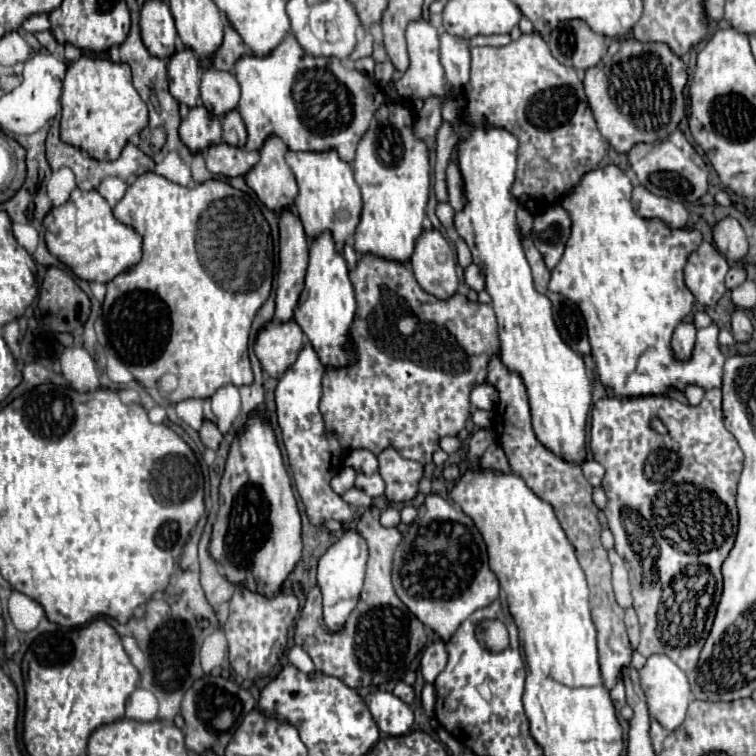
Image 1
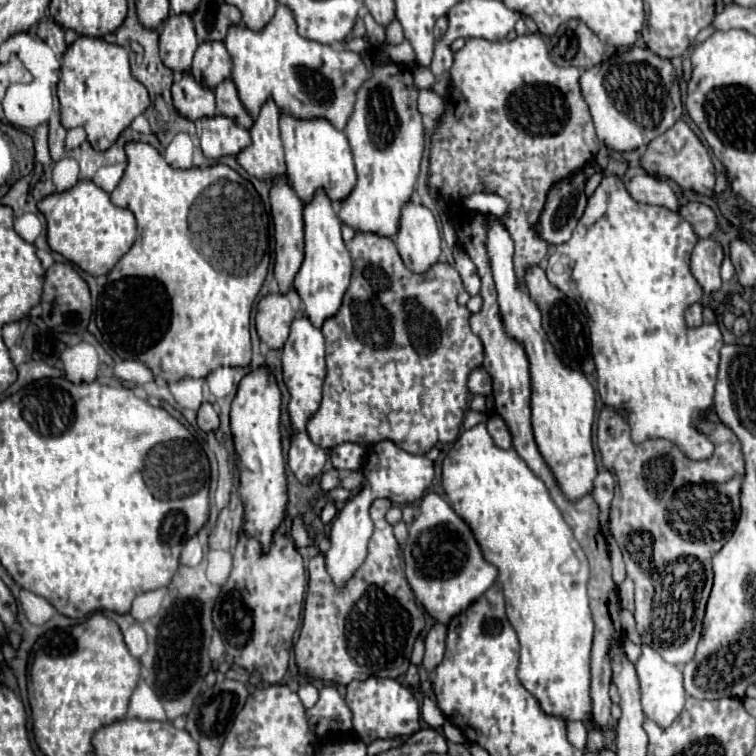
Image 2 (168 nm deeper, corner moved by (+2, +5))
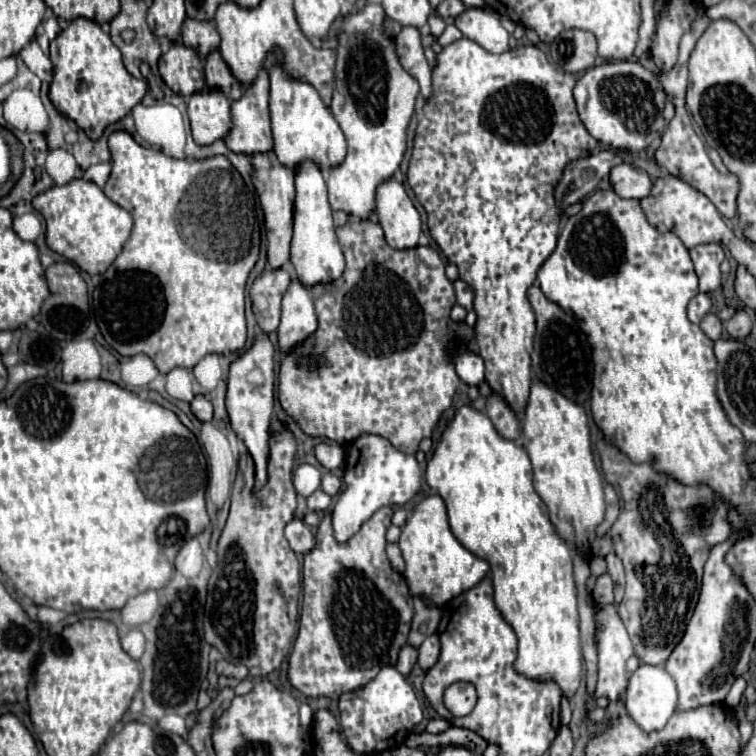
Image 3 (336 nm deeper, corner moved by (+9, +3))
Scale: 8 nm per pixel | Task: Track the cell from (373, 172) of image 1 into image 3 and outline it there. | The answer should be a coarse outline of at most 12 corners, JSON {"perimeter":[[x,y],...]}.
{"perimeter":[[383,7],[345,17],[331,113],[329,205],[369,219],[419,93]]}

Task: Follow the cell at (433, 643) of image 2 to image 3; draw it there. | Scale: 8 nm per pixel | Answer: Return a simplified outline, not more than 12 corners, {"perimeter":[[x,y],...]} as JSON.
{"perimeter":[[429,635],[419,647],[421,669],[431,669],[439,657],[439,637]]}

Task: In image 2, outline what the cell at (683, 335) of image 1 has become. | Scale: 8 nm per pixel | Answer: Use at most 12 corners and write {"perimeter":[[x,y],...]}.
{"perimeter":[[702,303],[688,307],[688,327],[702,325]]}

